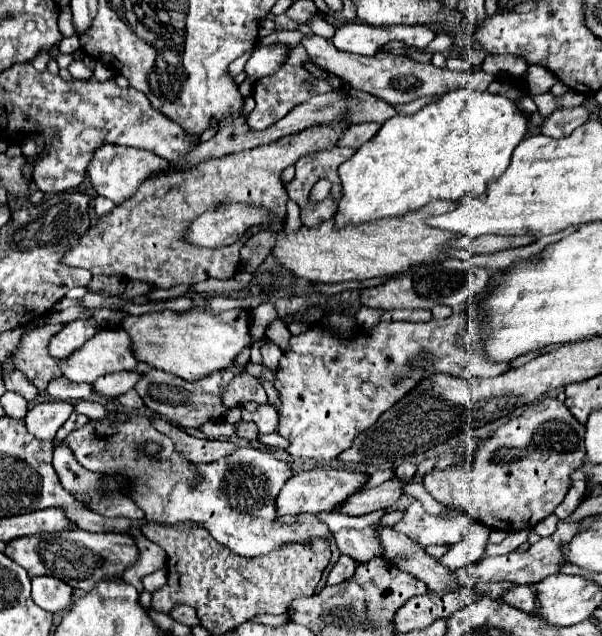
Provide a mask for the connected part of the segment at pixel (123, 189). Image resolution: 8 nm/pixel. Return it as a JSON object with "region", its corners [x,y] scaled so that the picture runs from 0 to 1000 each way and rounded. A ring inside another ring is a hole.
{"region":[[[171,226],[164,236],[158,236],[154,255],[145,264],[145,277],[151,280],[151,289],[164,308],[174,308],[188,314],[191,321],[208,318],[224,305],[224,299],[257,270],[277,267],[281,255],[254,239],[241,239],[234,233],[218,233],[218,230],[194,230],[194,226]]]}

